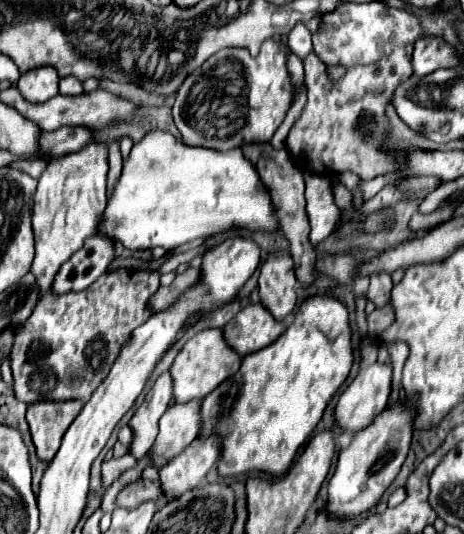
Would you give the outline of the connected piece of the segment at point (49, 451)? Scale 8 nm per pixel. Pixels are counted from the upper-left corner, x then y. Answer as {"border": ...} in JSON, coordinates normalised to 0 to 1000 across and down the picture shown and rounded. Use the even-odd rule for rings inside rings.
{"border":[[[84,751],[67,755],[58,766],[58,792],[67,803],[71,830],[80,837],[84,860],[110,863],[123,848],[131,822],[157,785],[170,777],[179,751]]]}

